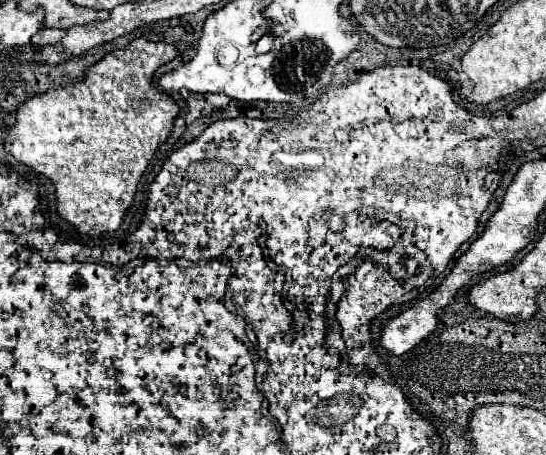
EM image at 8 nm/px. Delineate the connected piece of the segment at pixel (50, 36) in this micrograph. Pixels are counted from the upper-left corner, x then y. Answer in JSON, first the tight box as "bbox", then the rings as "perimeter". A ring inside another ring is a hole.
{"bbox":[32,28,66,50],"perimeter":[[[42,28],[40,32],[36,32],[36,34],[32,36],[32,48],[34,48],[34,50],[42,50],[42,48],[48,46],[48,44],[60,42],[64,36],[66,36],[64,30],[44,30],[44,28]]]}

